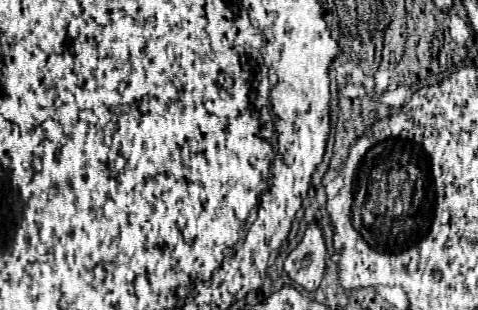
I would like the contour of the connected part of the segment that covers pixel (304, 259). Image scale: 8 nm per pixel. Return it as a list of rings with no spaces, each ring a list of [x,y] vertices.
[[[309,223],[301,243],[287,255],[285,271],[305,291],[315,291],[325,273],[325,239],[317,223]]]

